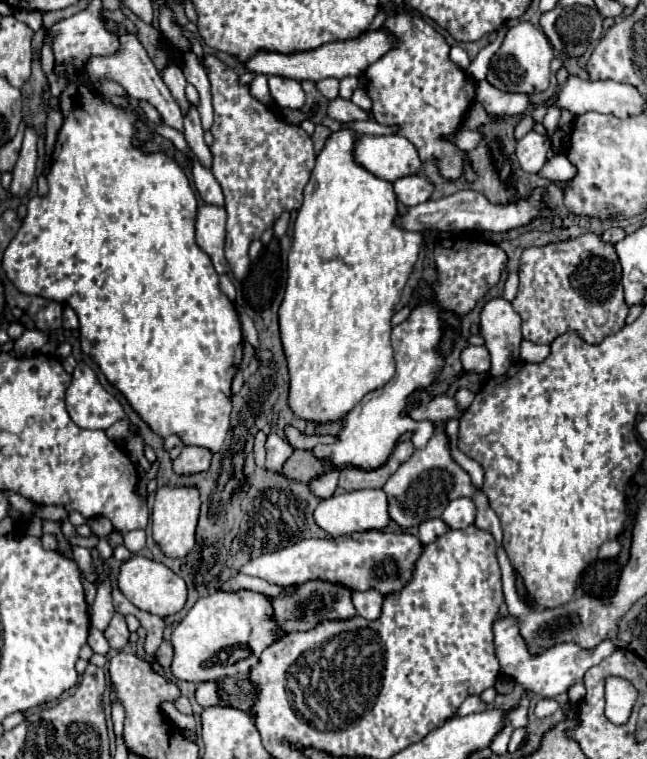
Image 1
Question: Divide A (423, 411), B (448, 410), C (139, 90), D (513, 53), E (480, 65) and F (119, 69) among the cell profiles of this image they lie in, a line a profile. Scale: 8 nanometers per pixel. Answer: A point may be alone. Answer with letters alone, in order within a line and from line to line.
A B
C F
D
E

